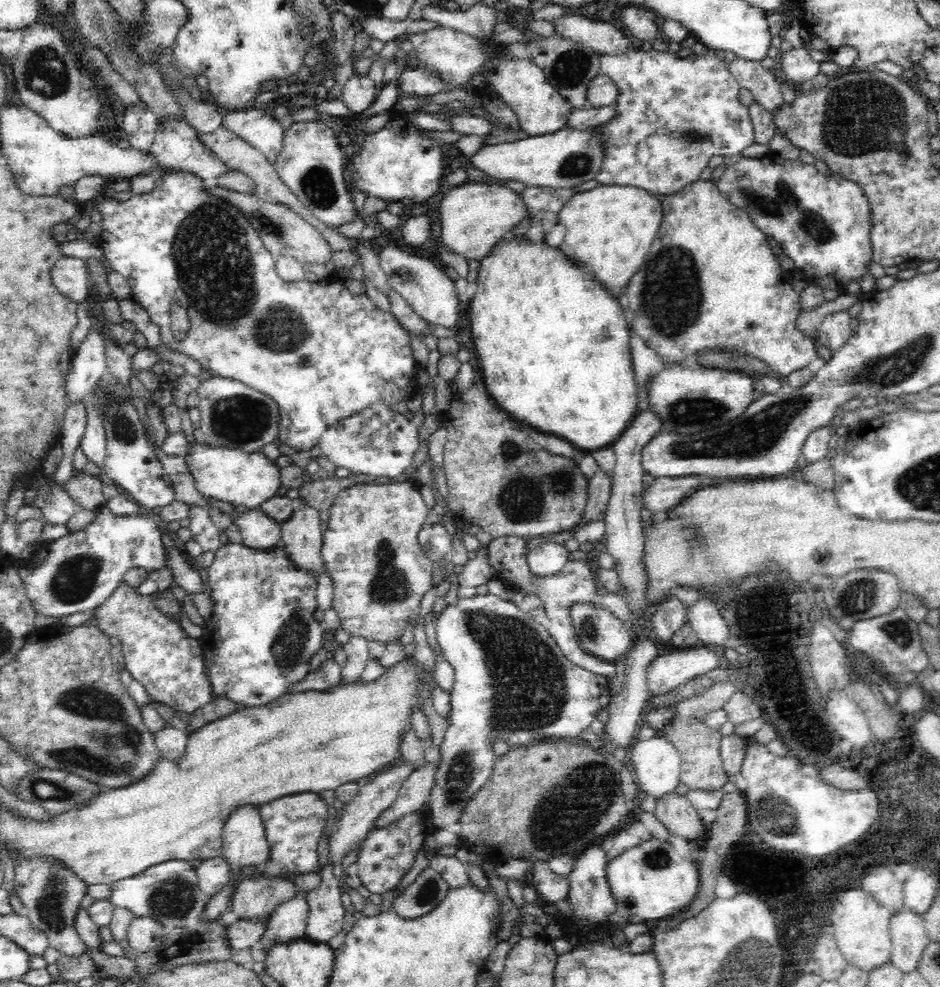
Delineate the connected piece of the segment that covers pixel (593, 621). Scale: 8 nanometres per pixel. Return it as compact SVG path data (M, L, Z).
M574 604L570 608L570 616L574 619L574 630L581 649L603 661L614 663L633 644L633 633L602 607Z

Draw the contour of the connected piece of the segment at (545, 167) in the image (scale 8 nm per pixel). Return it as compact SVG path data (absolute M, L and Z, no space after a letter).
M600 125L584 130L566 127L553 133L529 136L524 140L484 145L470 158L468 164L472 168L482 170L484 174L496 181L517 180L523 182L526 186L529 184L530 186L554 187L556 189L575 187L594 179L601 172L601 168L605 164L606 148L608 148L608 143L604 142L604 126Z

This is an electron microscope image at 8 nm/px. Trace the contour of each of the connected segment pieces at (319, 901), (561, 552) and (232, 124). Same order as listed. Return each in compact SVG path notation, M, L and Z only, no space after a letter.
M323 868L318 888L306 894L306 903L310 909L307 918L305 938L328 943L328 940L342 931L344 913L341 890L333 868Z
M544 539L533 550L529 550L527 561L530 570L535 575L553 575L563 569L563 566L569 561L569 554L565 544Z
M257 109L246 112L230 111L222 118L222 125L239 134L256 150L259 150L268 162L274 164L282 150L284 127L269 111Z

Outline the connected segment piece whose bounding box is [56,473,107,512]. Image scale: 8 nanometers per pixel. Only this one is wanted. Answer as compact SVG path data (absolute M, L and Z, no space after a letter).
M79 473L66 483L56 483L56 485L60 485L62 489L66 490L66 493L74 499L75 504L80 505L83 509L86 508L96 512L107 501L102 493L102 486L105 483L102 479L97 478L96 475Z

